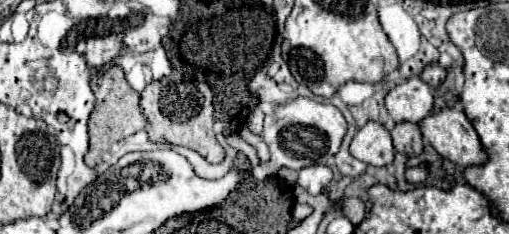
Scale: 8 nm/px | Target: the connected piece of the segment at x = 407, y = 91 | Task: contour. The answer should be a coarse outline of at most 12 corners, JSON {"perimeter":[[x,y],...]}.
{"perimeter":[[410,77],[388,91],[396,123],[418,123],[432,109],[432,89]]}

